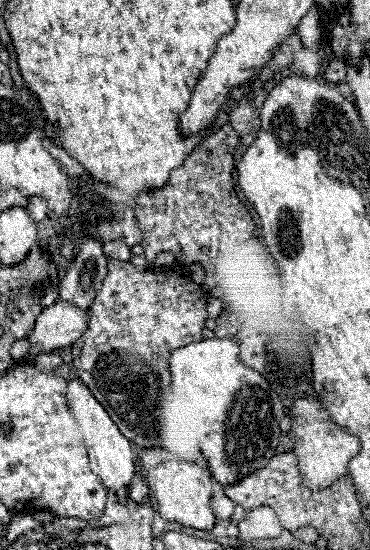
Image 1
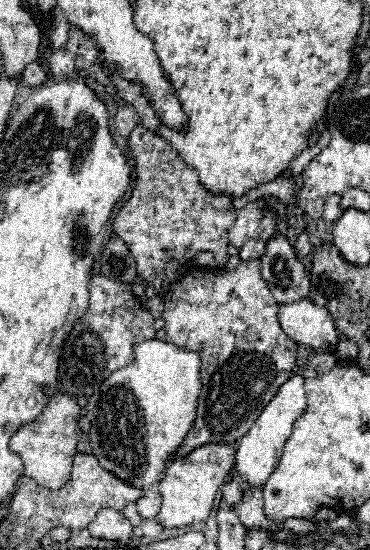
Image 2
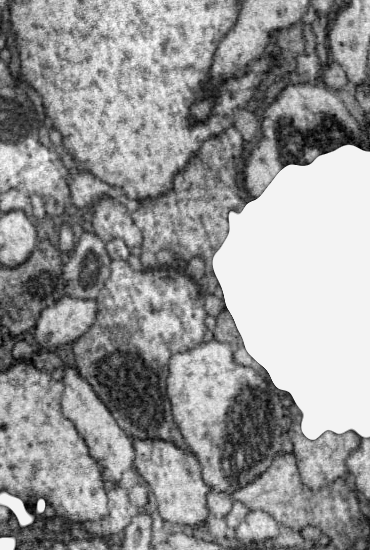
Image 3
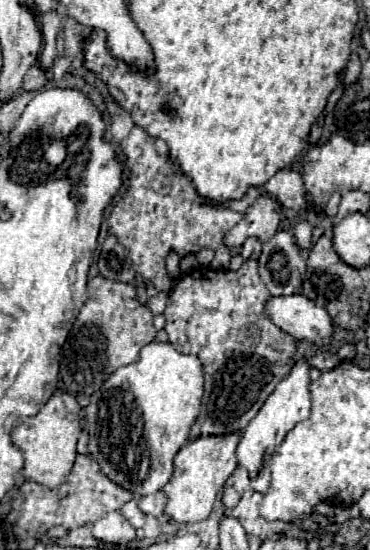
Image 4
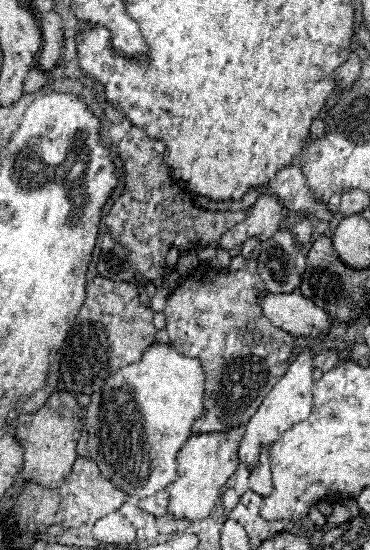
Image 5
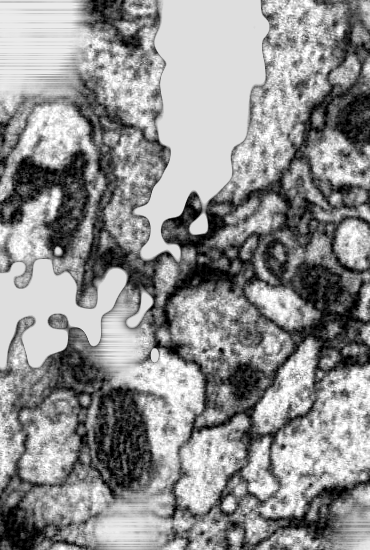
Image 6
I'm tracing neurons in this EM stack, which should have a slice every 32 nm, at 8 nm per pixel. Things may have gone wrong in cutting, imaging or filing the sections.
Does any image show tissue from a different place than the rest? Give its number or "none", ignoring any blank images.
none

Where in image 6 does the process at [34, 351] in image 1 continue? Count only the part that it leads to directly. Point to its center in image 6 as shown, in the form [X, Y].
[280, 305]

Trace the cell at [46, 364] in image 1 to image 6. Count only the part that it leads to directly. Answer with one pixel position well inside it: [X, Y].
[331, 357]

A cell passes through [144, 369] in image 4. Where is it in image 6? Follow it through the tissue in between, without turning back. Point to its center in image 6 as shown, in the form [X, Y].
[134, 427]

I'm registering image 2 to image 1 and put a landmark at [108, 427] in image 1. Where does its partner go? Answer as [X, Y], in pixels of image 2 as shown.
[261, 427]

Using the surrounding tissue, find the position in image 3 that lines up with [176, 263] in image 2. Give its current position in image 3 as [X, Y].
[193, 263]

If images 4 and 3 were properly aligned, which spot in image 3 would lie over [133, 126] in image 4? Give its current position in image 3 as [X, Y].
[236, 126]

